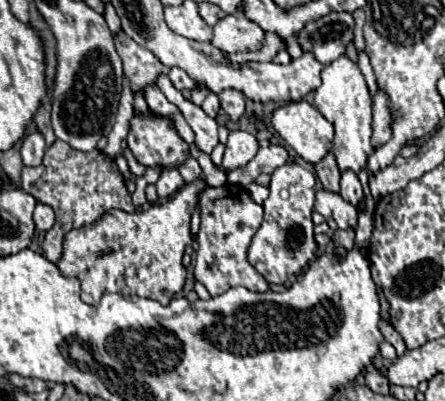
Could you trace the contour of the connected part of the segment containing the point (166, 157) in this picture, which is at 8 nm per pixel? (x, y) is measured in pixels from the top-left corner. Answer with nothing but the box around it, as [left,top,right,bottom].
[127,113,191,171]

